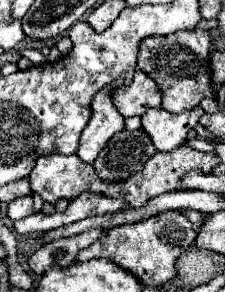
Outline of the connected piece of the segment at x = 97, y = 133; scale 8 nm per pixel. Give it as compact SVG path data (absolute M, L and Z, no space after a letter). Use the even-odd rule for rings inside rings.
M97 96L97 100L93 100L93 116L81 134L77 156L85 164L93 164L109 138L119 130L123 130L123 118L117 108L113 108L111 96Z

